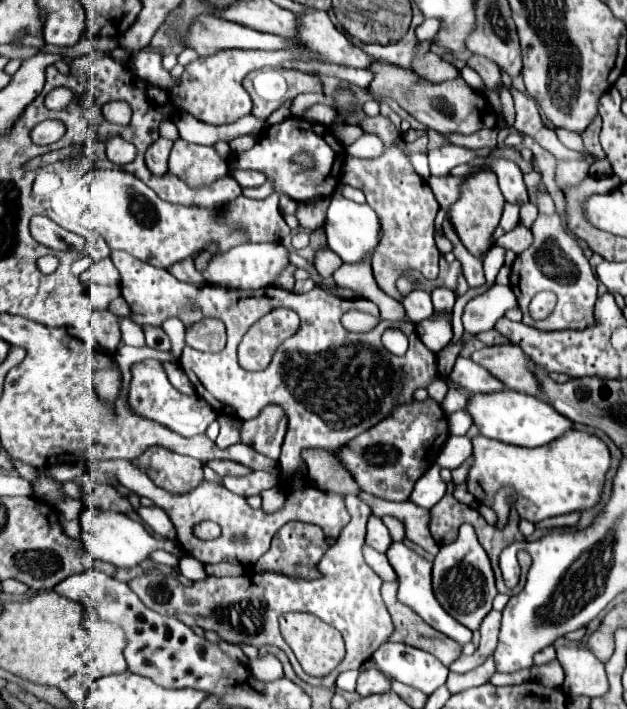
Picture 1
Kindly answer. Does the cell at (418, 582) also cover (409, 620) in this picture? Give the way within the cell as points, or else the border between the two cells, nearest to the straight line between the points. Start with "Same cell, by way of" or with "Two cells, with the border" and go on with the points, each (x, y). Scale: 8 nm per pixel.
Two cells, with the border (397, 581), (399, 584), (397, 597), (404, 604), (412, 608), (416, 614), (419, 614), (426, 624), (445, 634), (448, 638), (455, 640), (462, 647)

